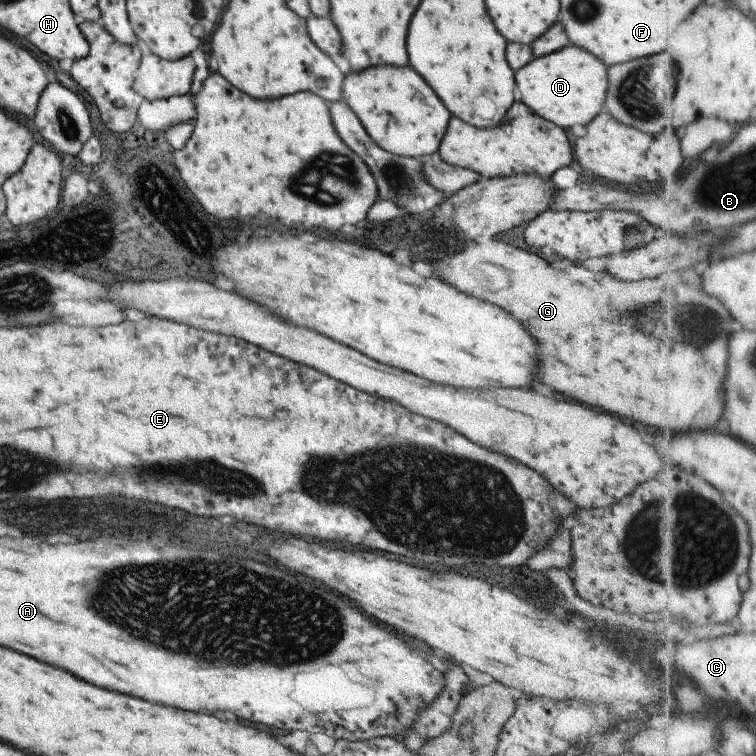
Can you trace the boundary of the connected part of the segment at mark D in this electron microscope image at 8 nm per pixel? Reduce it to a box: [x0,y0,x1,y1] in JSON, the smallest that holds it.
[515,44,608,130]

